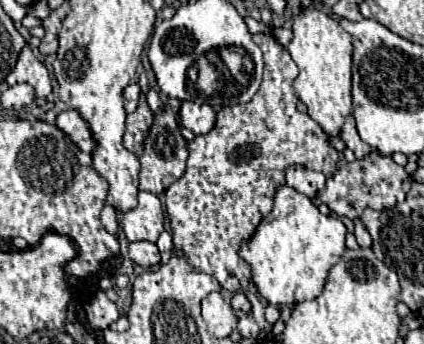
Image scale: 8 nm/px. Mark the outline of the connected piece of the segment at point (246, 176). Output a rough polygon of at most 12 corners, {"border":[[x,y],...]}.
{"border":[[253,35],[263,83],[189,141],[165,191],[175,249],[235,293],[239,243],[285,167],[333,175],[337,151],[297,109],[297,65]]}

